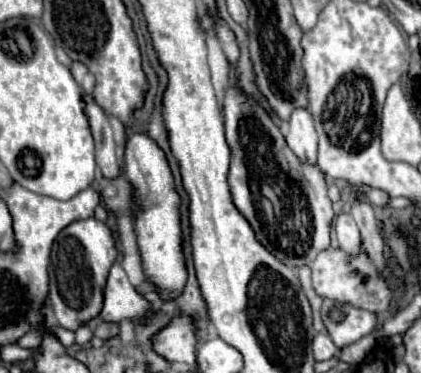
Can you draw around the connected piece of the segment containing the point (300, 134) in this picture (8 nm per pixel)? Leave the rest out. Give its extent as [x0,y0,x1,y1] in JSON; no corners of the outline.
[282,109,317,163]

